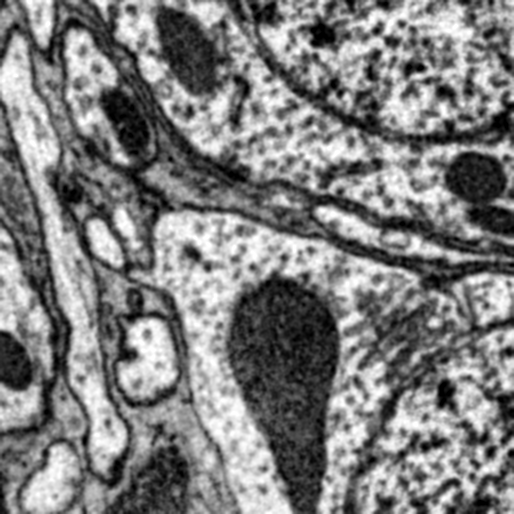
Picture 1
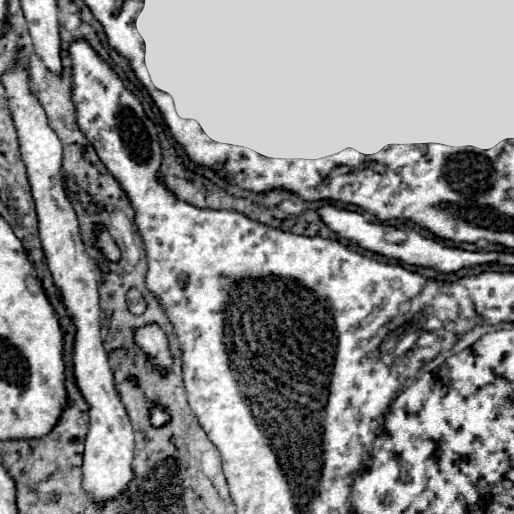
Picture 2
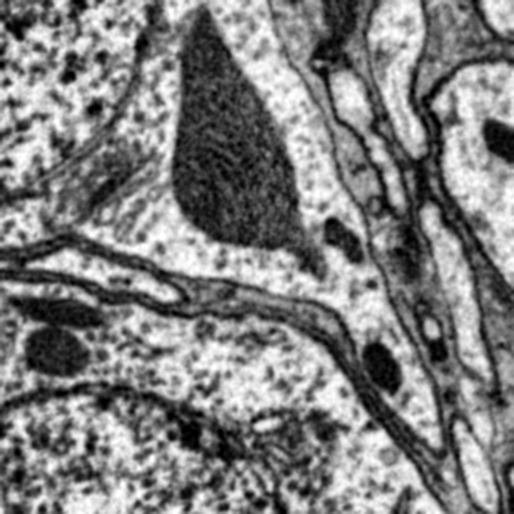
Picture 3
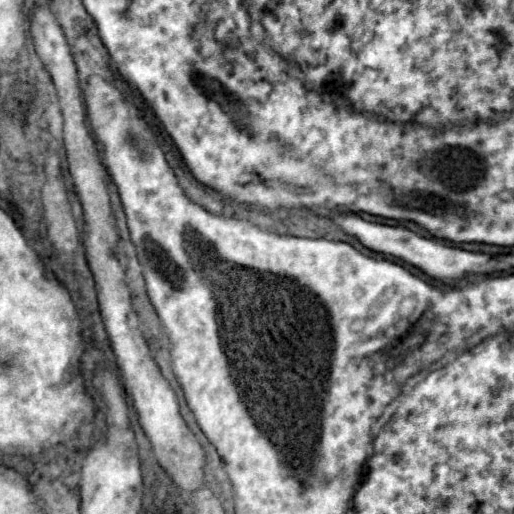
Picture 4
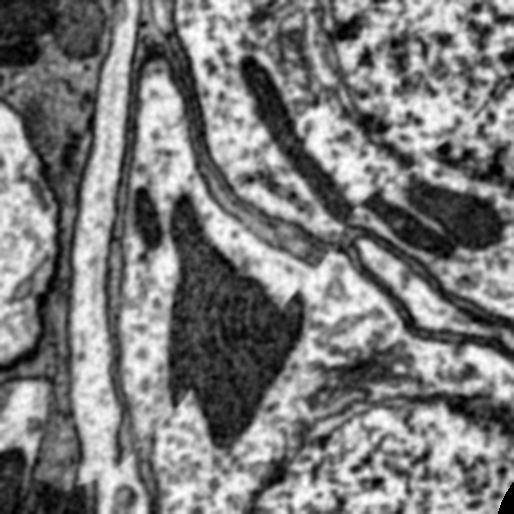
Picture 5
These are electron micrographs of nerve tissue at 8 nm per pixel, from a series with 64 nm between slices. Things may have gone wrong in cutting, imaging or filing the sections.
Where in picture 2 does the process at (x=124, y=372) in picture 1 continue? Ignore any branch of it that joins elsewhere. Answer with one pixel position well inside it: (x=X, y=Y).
(x=152, y=340)

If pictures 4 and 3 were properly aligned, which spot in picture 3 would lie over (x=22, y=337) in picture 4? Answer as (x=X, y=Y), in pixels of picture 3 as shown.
(x=489, y=168)

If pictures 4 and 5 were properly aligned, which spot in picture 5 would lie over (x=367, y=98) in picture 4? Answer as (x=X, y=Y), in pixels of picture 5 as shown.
(x=399, y=144)

